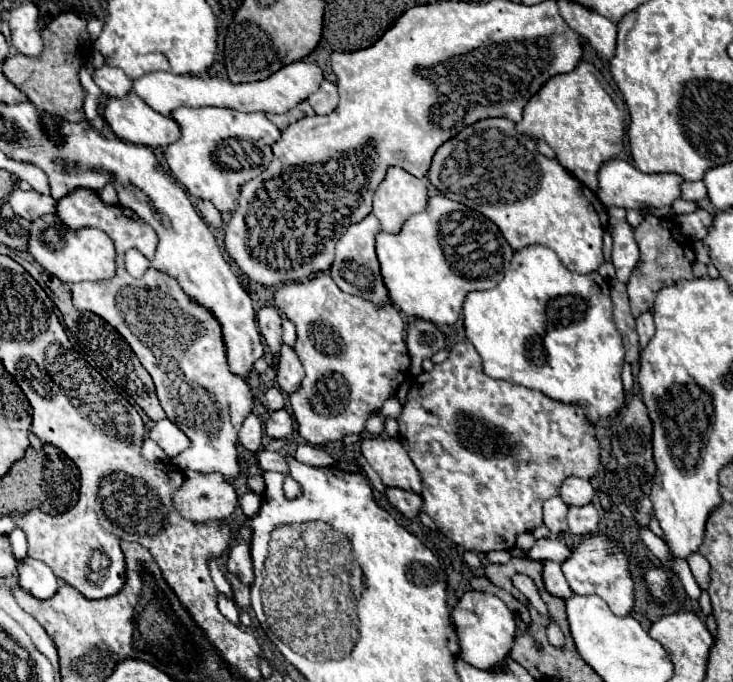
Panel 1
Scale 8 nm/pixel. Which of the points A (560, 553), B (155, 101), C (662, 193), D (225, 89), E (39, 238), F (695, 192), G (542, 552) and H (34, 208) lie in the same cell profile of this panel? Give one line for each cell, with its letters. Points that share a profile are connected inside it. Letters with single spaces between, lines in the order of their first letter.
A G
B D
C
E
F
H

